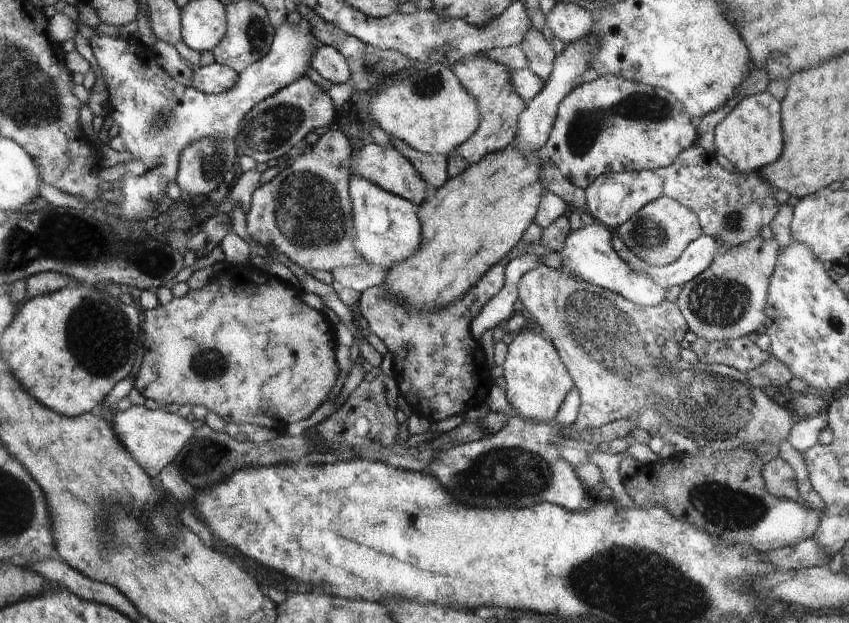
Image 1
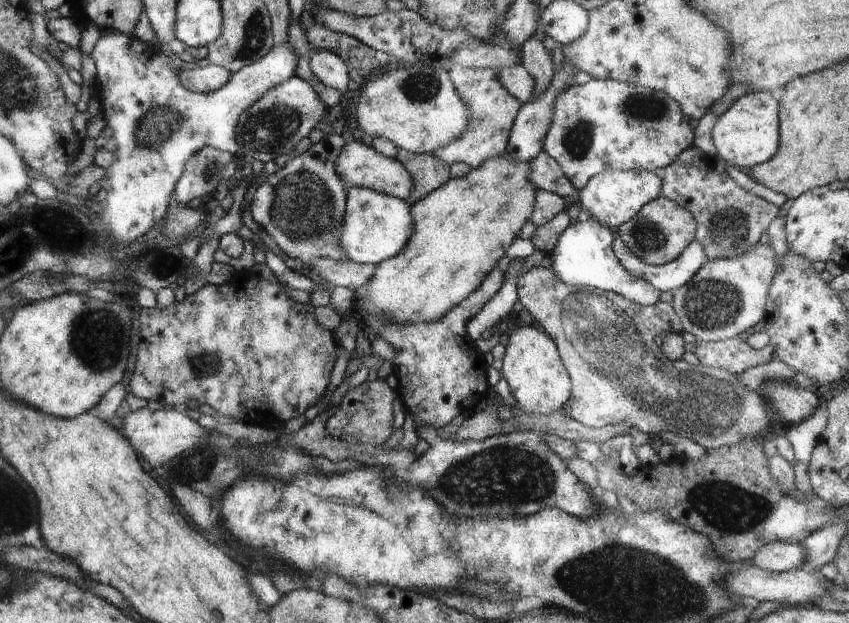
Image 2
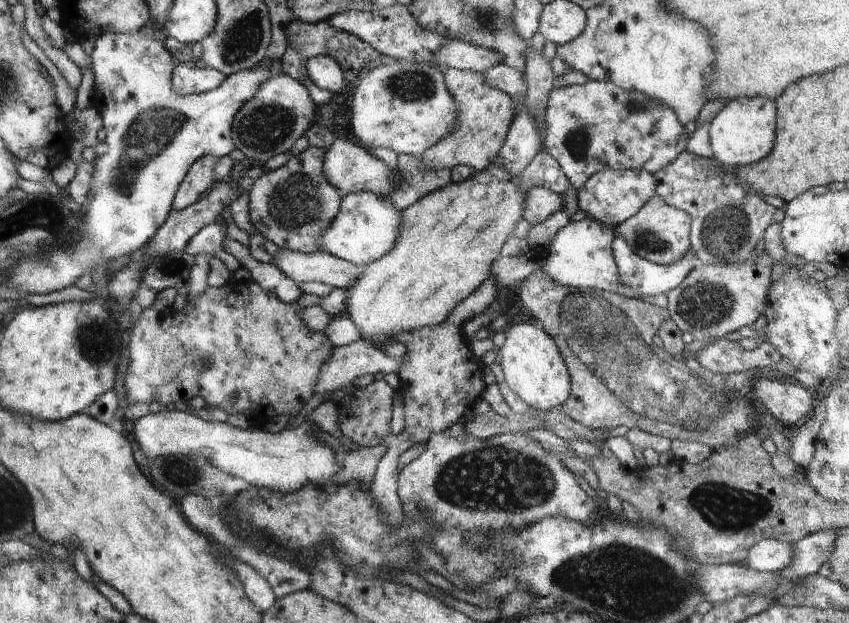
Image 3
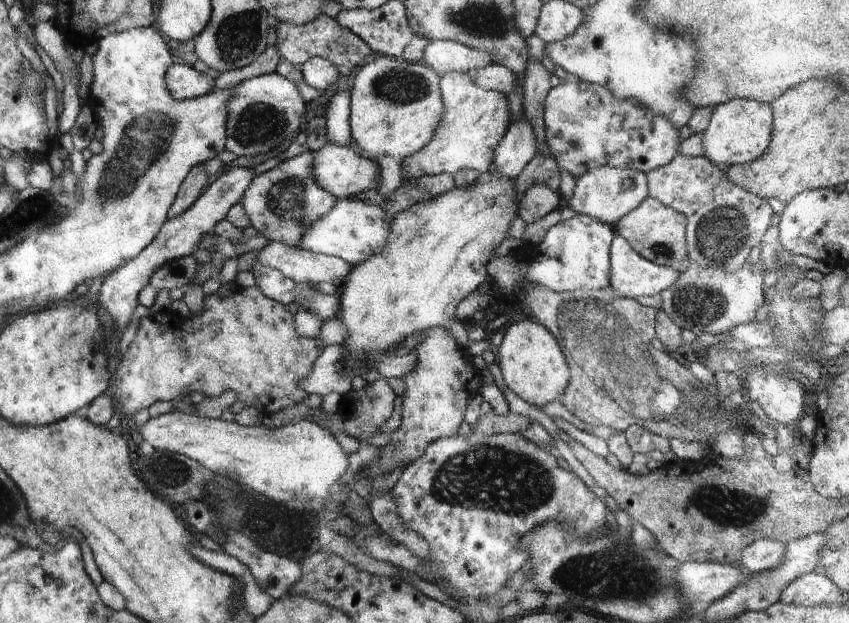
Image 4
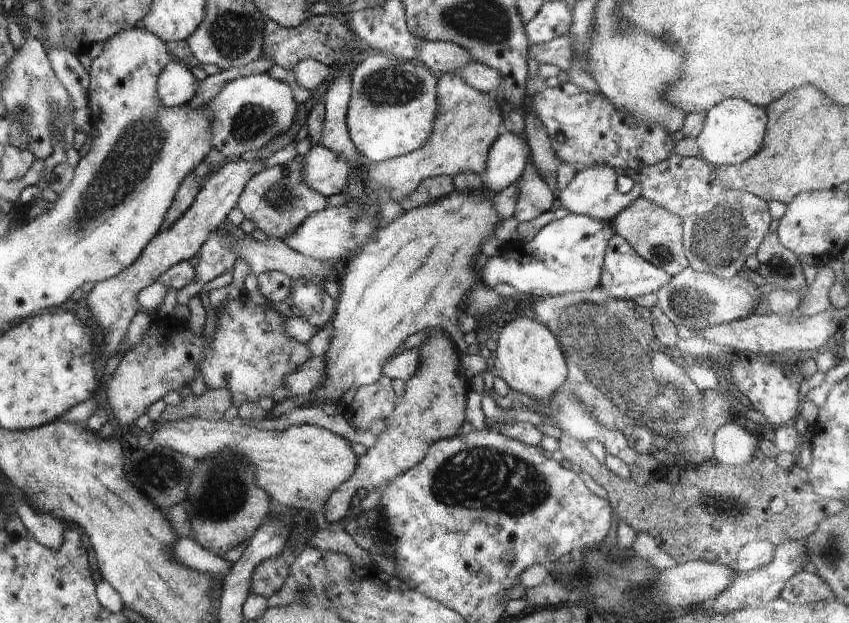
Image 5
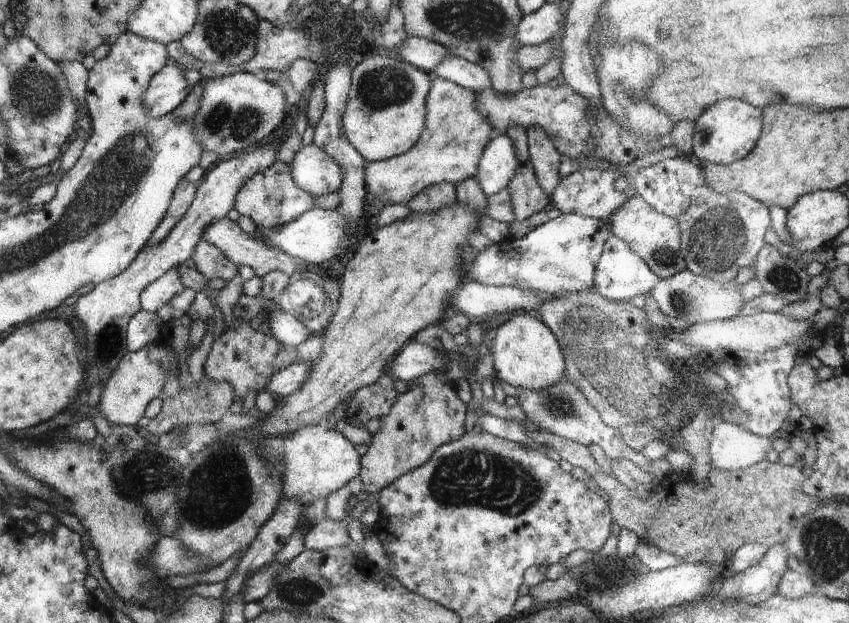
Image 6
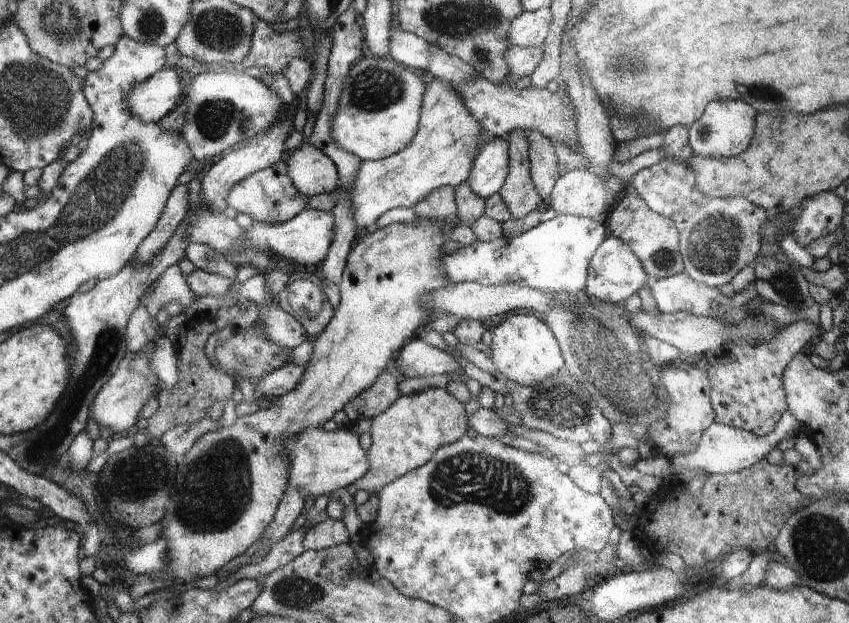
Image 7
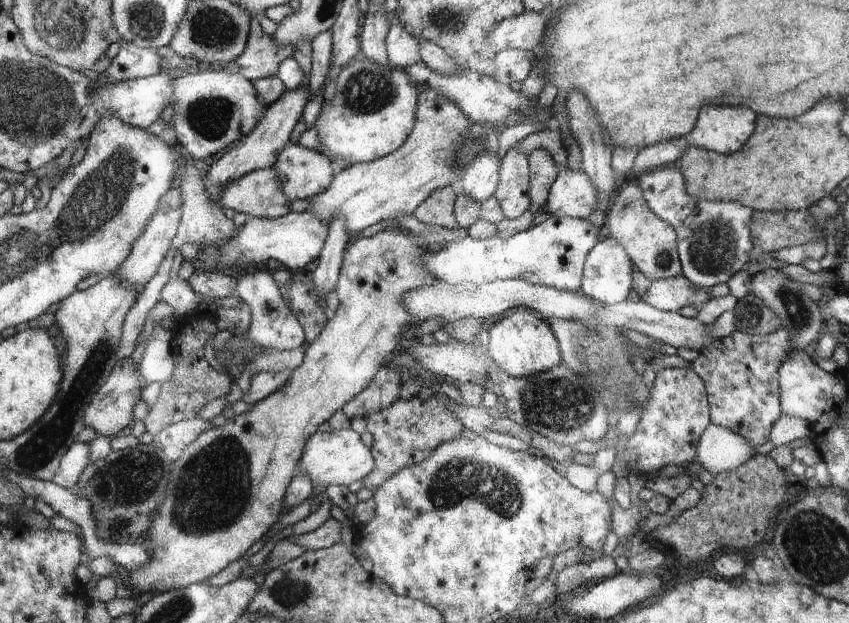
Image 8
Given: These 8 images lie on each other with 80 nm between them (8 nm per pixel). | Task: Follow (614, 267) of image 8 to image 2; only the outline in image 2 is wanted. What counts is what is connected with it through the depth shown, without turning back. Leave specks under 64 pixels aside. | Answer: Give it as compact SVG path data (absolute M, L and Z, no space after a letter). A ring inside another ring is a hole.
M615 236L614 251L623 267L632 276L646 279L660 292L683 287L709 260L701 242L692 242L678 259L665 265L649 265L640 260L640 257L624 244L620 236Z

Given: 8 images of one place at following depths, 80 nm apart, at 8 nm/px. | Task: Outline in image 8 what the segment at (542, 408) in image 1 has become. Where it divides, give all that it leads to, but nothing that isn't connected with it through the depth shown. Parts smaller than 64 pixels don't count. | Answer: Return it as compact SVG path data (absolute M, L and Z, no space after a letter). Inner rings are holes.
M512 310L492 326L489 344L485 347L487 355L502 372L517 379L550 371L559 366L563 357L560 356L561 350L558 350L558 337L550 327L536 316L535 310Z

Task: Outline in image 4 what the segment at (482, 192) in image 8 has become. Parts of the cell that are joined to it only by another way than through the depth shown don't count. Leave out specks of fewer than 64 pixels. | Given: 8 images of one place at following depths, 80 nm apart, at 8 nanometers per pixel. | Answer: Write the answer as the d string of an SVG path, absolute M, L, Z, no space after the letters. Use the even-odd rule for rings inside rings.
M522 116L522 119L512 121L507 134L496 147L492 167L514 180L537 153L537 140L533 128Z

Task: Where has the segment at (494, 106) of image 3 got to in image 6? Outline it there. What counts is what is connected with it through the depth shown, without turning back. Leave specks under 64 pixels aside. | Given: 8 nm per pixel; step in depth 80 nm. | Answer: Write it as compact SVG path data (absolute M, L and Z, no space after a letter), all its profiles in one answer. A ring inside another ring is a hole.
M433 76L427 96L427 124L419 142L403 155L383 161L370 161L365 166L365 184L372 203L366 220L373 223L381 209L390 204L405 205L414 196L434 183L462 182L478 174L479 162L491 142L492 127L488 118L477 108L479 97L474 91L452 81Z

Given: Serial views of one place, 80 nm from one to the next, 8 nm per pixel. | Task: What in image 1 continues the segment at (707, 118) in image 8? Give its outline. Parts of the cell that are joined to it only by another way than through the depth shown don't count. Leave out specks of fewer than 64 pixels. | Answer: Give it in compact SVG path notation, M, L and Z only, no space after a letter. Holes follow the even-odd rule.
M767 90L755 95L744 97L722 122L715 128L715 145L717 154L726 156L740 173L750 174L760 172L766 165L776 162L784 148L783 132L781 127L781 103Z

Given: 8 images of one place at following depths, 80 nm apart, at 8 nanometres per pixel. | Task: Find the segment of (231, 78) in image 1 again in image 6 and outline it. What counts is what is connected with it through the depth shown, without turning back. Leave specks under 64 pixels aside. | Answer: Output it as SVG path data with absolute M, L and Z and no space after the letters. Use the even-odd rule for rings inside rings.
M170 61L151 78L144 106L153 117L172 114L186 100L192 88L186 80L186 71Z

